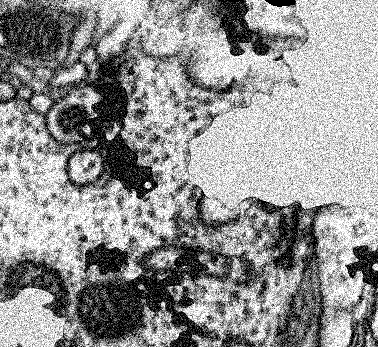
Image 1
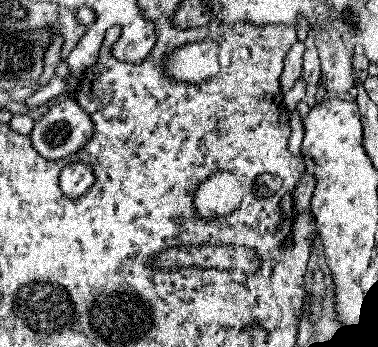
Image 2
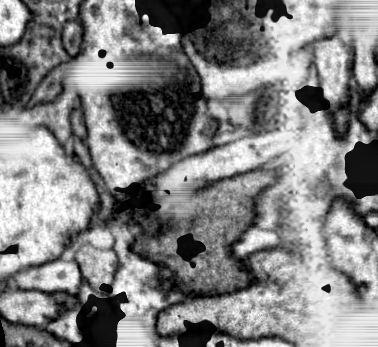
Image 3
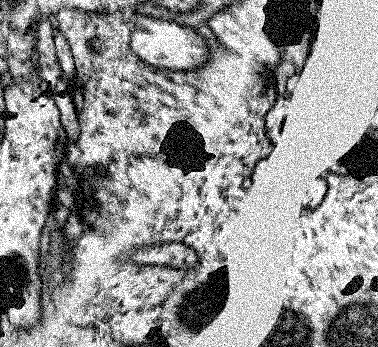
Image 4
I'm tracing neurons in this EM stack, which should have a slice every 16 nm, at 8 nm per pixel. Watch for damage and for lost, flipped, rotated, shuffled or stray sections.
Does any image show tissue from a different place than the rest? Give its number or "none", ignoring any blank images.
3

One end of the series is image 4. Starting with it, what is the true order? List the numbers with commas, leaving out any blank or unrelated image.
4, 1, 2

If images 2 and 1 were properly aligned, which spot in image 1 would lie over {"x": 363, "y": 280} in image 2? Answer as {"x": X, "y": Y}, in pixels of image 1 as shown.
{"x": 354, "y": 309}

